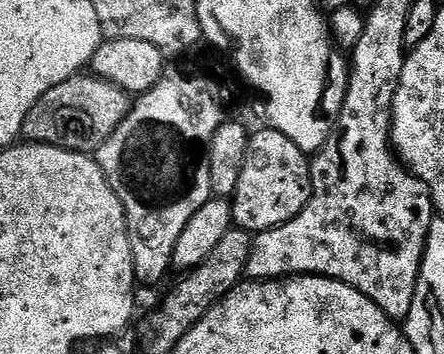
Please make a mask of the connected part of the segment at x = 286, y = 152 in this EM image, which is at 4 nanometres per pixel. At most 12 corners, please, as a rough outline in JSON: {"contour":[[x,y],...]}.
{"contour":[[281,131],[251,133],[234,228],[289,223],[309,203],[308,154]]}

